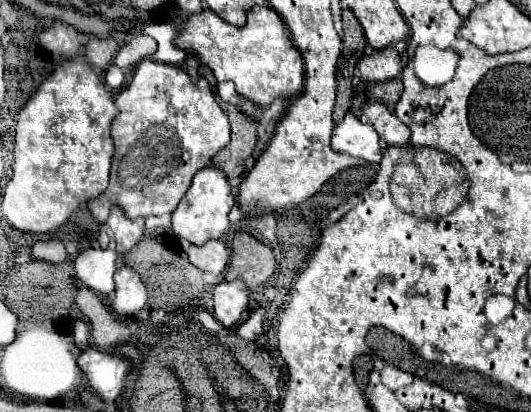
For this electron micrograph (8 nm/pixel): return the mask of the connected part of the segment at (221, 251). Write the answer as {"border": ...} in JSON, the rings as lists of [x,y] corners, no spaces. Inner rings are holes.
{"border":[[[211,239],[205,245],[189,245],[187,249],[187,257],[189,261],[205,271],[205,273],[213,273],[213,275],[221,275],[225,271],[227,259],[229,259],[229,251],[225,247],[223,241],[219,239]]]}

